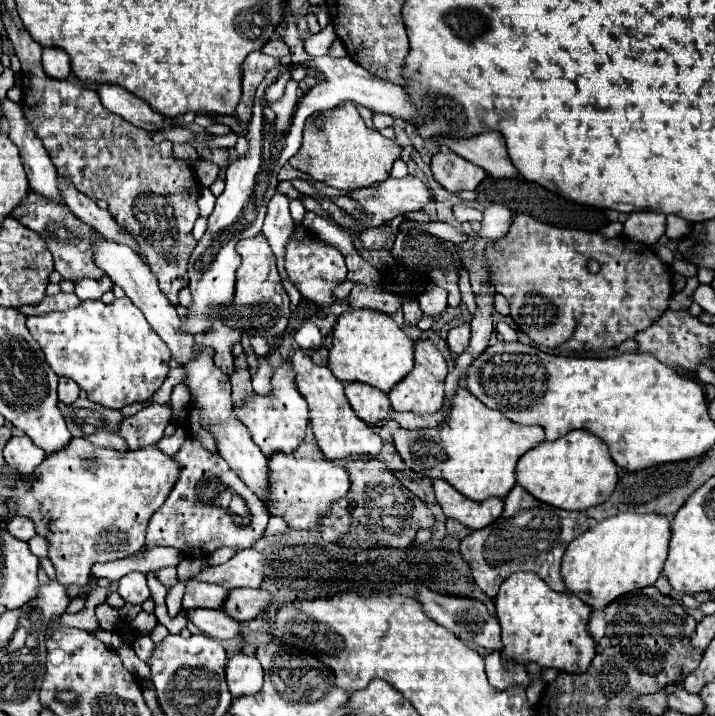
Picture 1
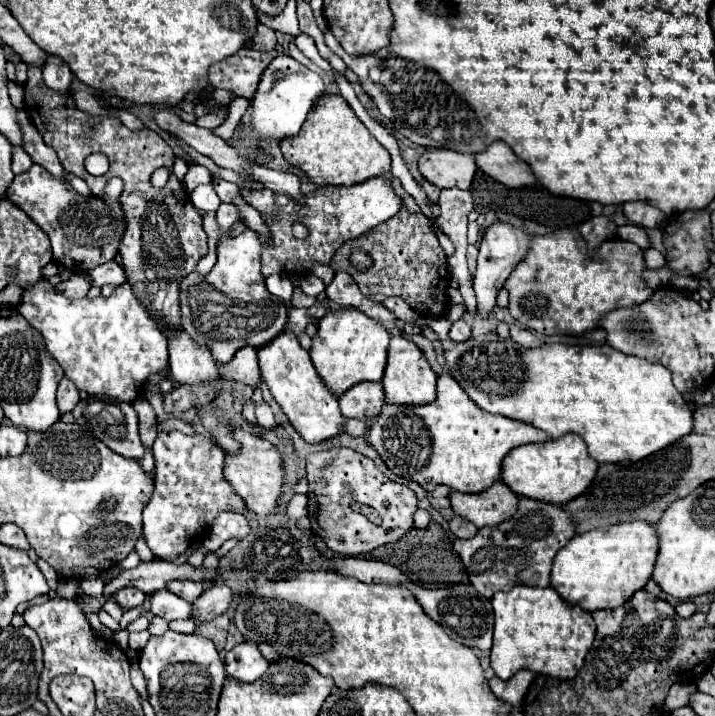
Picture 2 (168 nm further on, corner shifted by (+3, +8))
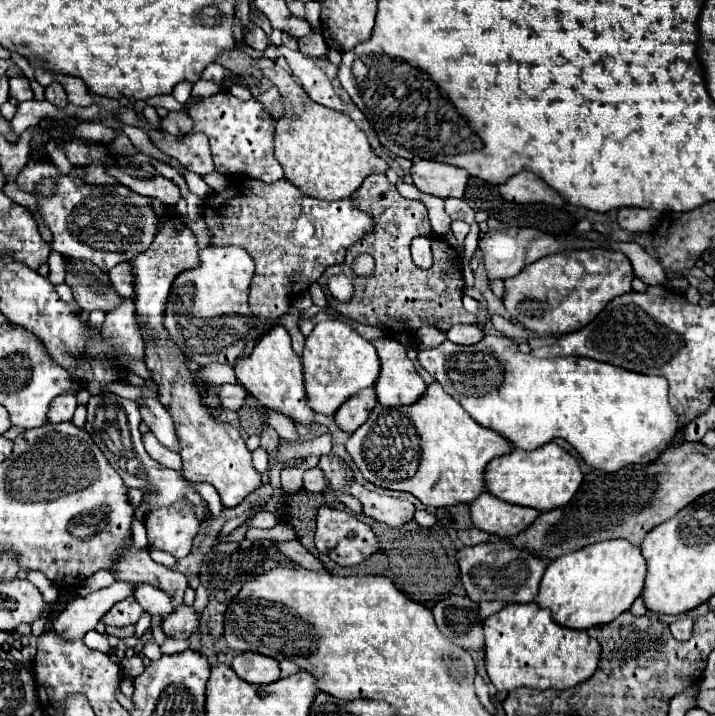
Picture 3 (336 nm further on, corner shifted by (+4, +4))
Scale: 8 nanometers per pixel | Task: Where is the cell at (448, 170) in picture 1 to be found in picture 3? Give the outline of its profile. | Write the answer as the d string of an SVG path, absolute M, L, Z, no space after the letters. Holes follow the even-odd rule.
M415 160L411 168L413 184L423 192L437 198L461 198L469 174L451 164Z

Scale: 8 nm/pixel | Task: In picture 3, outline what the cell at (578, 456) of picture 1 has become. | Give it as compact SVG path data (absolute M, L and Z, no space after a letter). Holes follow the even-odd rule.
M555 442L529 452L513 450L511 454L491 460L485 470L485 488L489 494L511 504L531 506L539 512L549 512L553 508L565 506L575 496L581 480L583 472L579 468L579 462Z

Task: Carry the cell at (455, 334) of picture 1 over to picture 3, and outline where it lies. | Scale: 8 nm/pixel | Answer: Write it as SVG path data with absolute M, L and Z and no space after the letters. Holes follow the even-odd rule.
M455 324L447 330L447 338L455 344L477 344L483 336L485 332L481 328L469 324Z

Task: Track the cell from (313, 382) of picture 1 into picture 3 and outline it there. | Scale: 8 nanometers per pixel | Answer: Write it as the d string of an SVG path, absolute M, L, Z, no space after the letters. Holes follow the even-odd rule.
M273 326L269 332L265 332L257 346L253 348L249 358L239 358L235 362L235 374L237 380L247 388L251 396L255 396L265 408L277 410L285 416L289 416L295 422L311 424L315 412L307 406L305 400L305 388L303 388L303 366L299 356L291 348L291 338L283 326Z

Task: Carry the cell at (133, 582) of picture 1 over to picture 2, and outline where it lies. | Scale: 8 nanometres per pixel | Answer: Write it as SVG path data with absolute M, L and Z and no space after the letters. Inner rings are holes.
M126 586L126 588L120 588L112 598L122 606L122 608L136 608L144 602L144 592L138 590L138 588L132 588L132 586Z

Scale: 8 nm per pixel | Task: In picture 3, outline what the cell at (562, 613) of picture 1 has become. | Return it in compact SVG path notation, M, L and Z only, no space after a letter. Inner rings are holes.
M535 602L529 604L509 604L501 612L489 616L485 620L485 668L489 674L491 684L503 692L511 692L515 688L535 688L535 690L565 690L573 688L585 680L589 680L599 664L601 658L601 646L597 640L589 638L587 632L581 630L569 630L553 622L549 610L541 610Z

